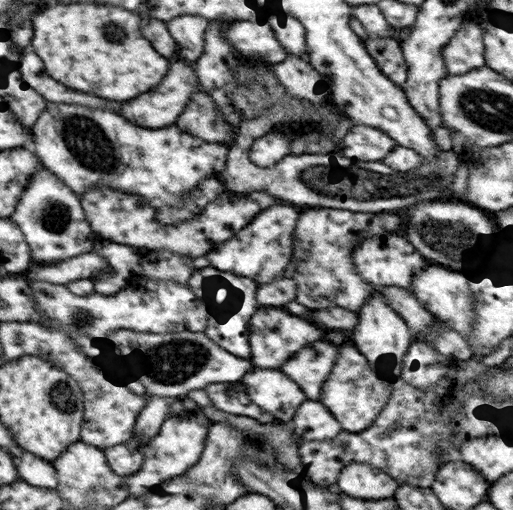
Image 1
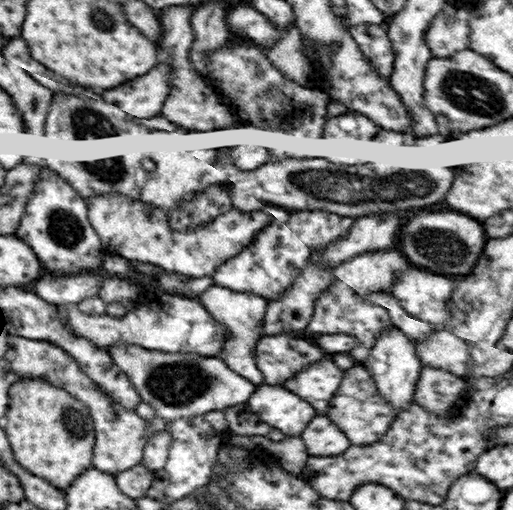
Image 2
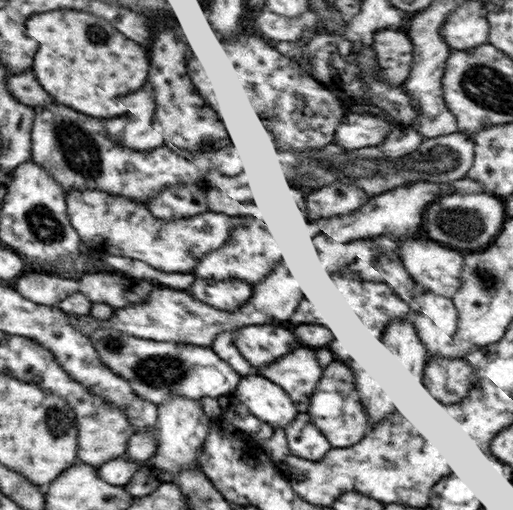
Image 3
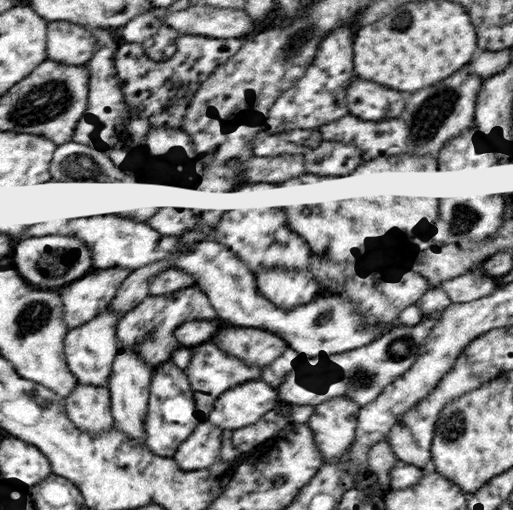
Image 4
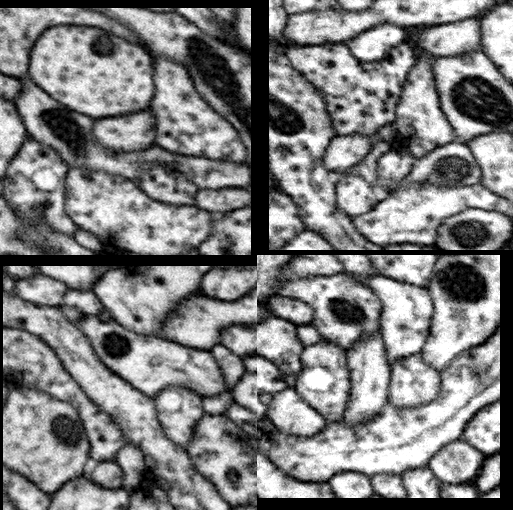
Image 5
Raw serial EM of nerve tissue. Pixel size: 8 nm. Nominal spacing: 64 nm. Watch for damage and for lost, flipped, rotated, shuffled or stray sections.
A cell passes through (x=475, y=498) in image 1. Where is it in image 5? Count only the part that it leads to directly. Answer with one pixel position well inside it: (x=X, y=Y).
(x=458, y=463)

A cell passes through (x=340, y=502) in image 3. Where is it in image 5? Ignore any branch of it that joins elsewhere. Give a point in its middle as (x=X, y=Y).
(x=353, y=488)

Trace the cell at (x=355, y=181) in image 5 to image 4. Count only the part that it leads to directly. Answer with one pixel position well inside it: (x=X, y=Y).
(x=172, y=220)

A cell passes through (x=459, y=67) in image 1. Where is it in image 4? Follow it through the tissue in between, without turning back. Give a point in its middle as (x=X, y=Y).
(x=68, y=44)

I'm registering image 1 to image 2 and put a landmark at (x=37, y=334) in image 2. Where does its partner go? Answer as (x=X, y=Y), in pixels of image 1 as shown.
(x=25, y=317)

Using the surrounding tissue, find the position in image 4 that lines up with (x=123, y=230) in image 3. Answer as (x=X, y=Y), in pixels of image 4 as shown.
(x=382, y=219)

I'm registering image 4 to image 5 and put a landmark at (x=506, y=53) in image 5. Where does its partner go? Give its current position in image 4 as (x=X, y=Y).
(x=24, y=58)

